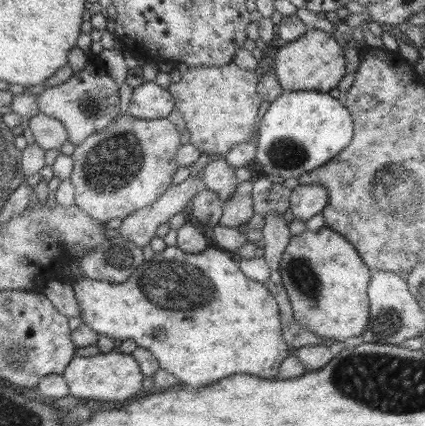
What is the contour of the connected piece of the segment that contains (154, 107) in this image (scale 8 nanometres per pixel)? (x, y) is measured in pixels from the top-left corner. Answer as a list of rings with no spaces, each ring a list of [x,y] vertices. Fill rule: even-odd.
[[[144,82],[133,89],[128,113],[140,119],[167,118],[175,111],[175,99],[169,89],[155,82]]]

